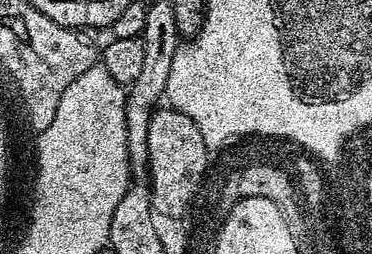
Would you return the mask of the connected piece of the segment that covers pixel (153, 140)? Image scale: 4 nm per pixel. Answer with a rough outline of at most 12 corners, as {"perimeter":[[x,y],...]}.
{"perimeter":[[158,107],[149,123],[151,190],[182,210],[205,165],[187,114]]}

